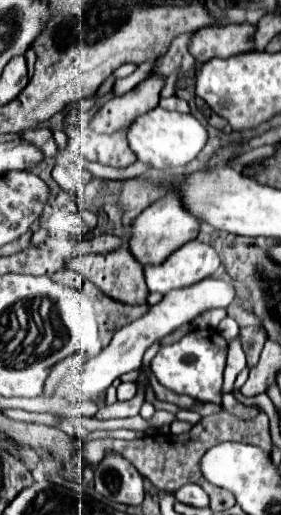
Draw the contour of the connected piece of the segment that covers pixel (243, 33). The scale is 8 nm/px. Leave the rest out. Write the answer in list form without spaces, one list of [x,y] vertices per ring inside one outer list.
[[[230,23],[216,27],[202,27],[196,31],[188,43],[188,51],[196,61],[206,63],[214,57],[232,57],[238,53],[252,51],[254,25],[250,23]]]

